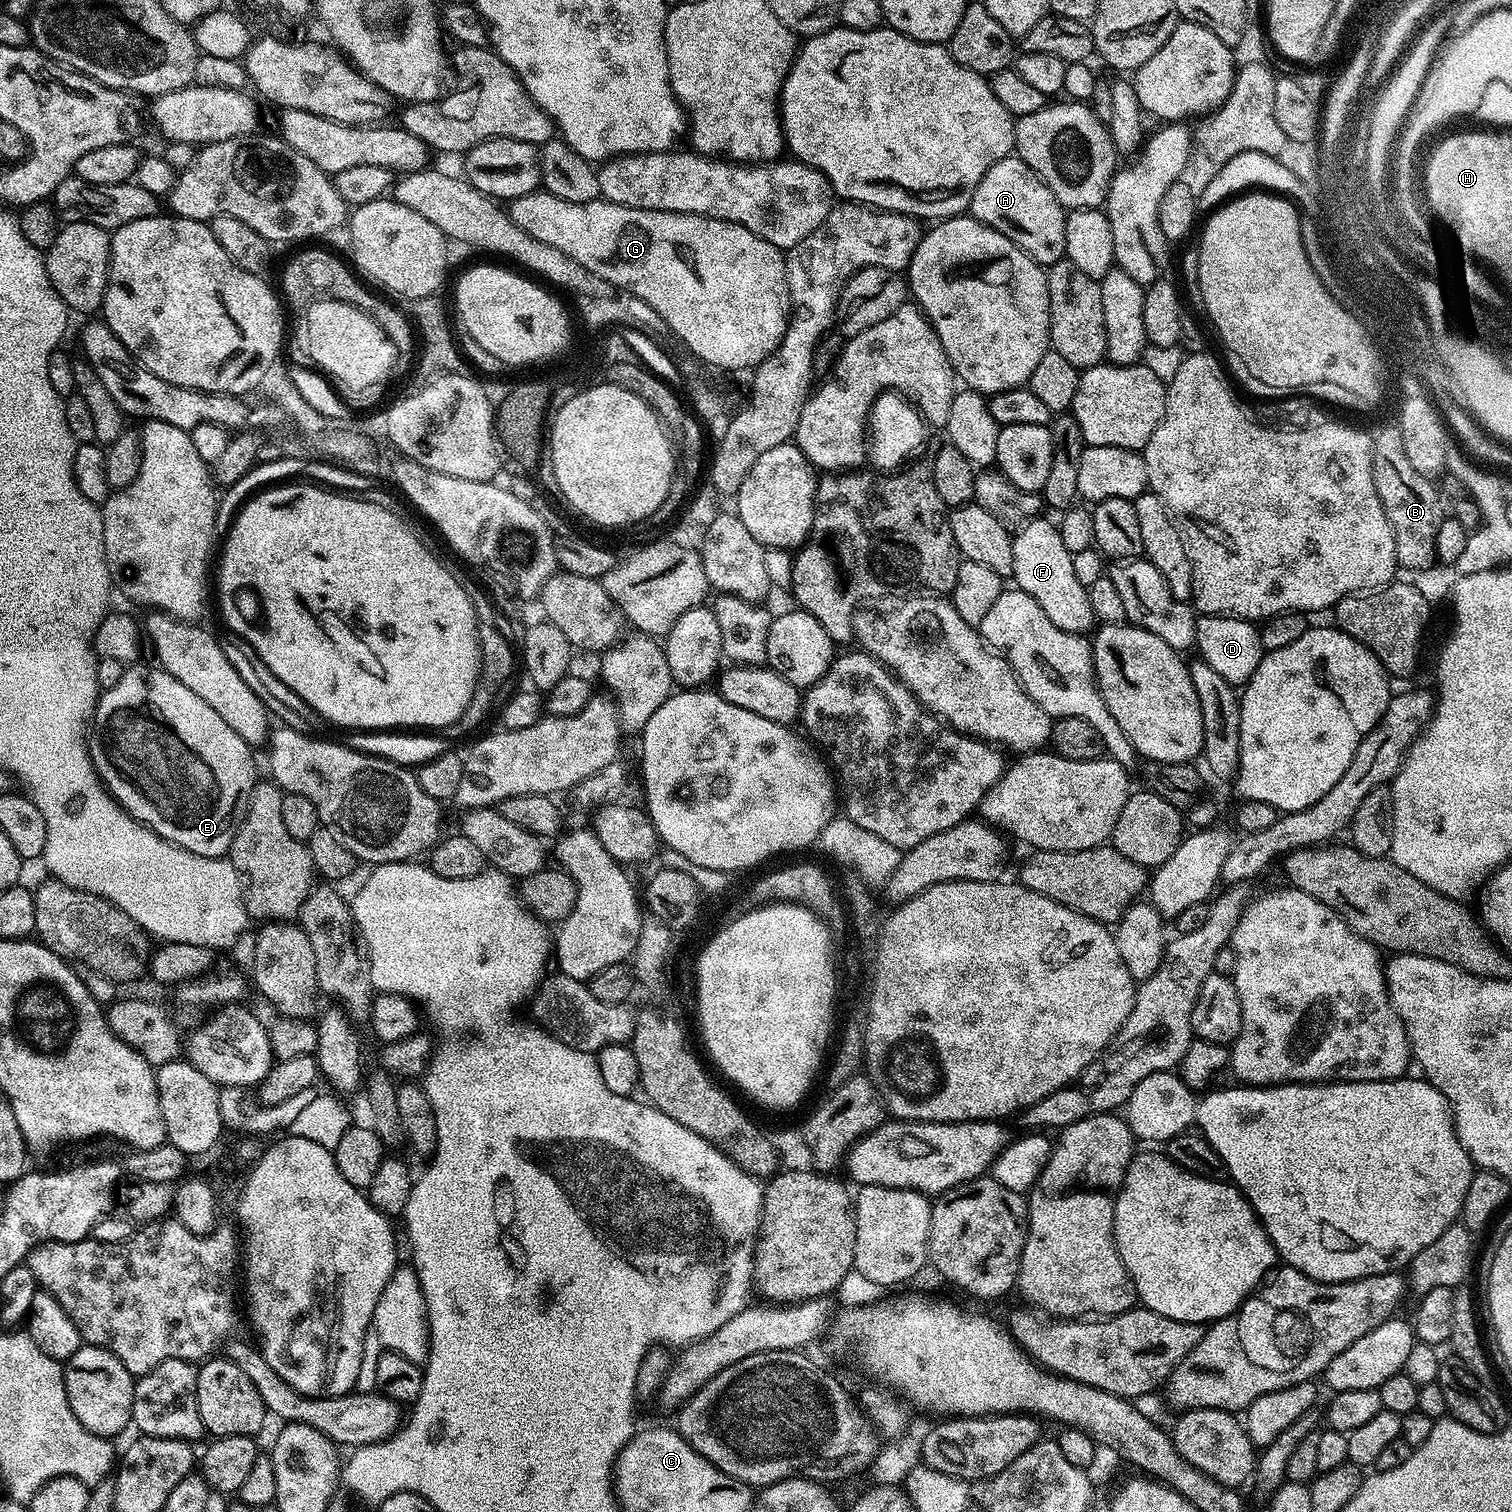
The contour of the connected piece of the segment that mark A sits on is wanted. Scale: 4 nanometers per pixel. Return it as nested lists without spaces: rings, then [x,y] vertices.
[[[1013,154],[994,162],[994,166],[986,170],[986,174],[972,189],[970,199],[973,220],[998,230],[998,234],[1014,242],[1037,264],[1051,266],[1065,259],[1066,209],[1019,156]]]

